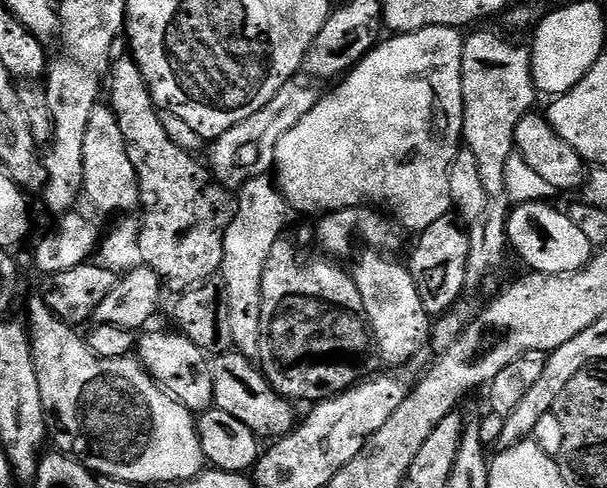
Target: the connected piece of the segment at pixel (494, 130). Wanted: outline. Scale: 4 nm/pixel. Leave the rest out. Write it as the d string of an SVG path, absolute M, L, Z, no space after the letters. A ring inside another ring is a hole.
M474 33L462 43L462 140L465 148L470 149L476 158L480 180L484 183L484 191L488 191L488 207L484 207L480 219L468 225L470 238L466 287L470 291L480 288L485 281L492 280L501 271L510 249L506 224L510 218L512 202L504 183L504 167L508 167L508 159L515 156L514 136L516 127L520 127L520 119L524 119L535 108L536 86L534 68L530 65L531 56L529 48L521 49L498 33Z

